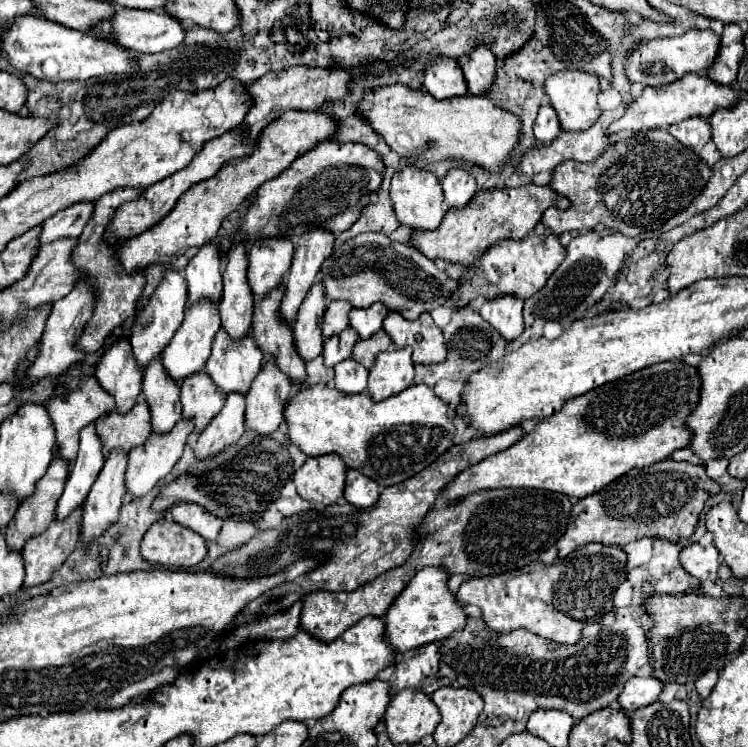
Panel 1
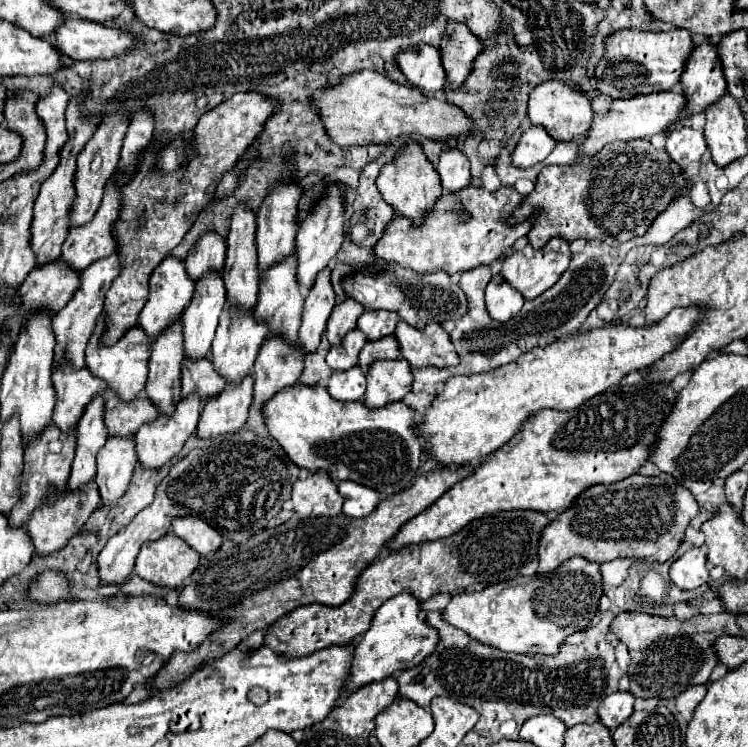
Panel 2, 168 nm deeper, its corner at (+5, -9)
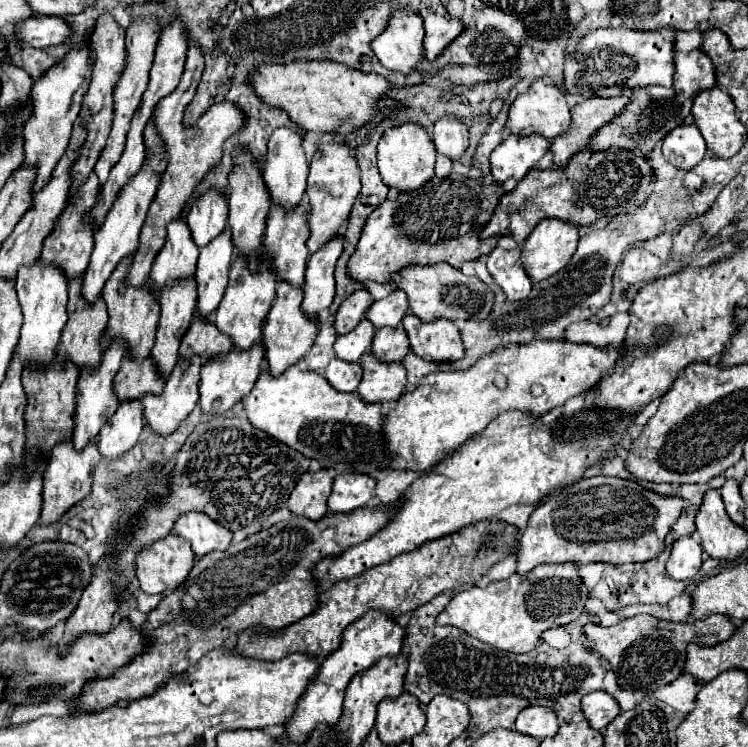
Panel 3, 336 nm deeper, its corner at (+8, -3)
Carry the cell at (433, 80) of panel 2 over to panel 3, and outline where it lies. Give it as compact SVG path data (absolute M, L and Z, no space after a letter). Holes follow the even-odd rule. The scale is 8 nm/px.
M396 11L386 31L372 41L372 51L390 71L410 73L424 59L424 23L420 15Z

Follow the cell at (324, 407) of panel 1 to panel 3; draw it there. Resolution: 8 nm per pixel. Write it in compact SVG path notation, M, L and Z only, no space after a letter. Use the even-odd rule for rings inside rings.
M292 365L280 377L262 371L252 393L244 399L244 409L256 429L266 431L298 453L304 453L304 457L336 473L354 471L372 475L388 469L392 463L392 453L388 453L382 433L386 417L382 405L364 403L358 393L340 393L332 389L322 375L302 371L298 365Z

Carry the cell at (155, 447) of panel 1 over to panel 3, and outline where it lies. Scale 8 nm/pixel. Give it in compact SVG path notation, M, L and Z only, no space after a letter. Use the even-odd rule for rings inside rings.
M180 359L176 363L176 369L172 371L172 375L166 379L164 391L160 395L144 395L142 397L142 407L144 407L144 423L146 427L150 427L156 435L160 437L168 437L170 433L174 433L174 429L178 429L178 425L190 415L190 411L196 407L198 403L198 381L200 381L200 359Z

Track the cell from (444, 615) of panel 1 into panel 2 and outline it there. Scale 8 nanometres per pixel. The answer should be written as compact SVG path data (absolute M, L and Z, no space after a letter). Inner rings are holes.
M397 595L379 607L375 613L371 627L363 633L363 637L355 643L353 661L351 661L351 675L343 685L343 693L351 693L361 685L371 681L381 681L395 671L403 671L407 667L415 667L425 659L437 643L437 635L433 627L427 627L425 621L419 619L419 605L411 595Z

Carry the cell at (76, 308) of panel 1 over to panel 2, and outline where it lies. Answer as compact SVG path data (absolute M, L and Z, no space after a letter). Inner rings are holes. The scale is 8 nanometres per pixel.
M113 251L113 255L99 259L95 263L91 263L91 267L87 267L85 271L81 271L81 287L77 289L75 297L53 317L53 333L57 337L57 347L55 347L55 365L59 363L73 363L75 369L81 369L85 365L85 347L89 343L89 337L93 333L95 321L103 311L103 301L105 301L105 293L111 287L113 279L121 273L123 269L123 259L119 257L117 251Z

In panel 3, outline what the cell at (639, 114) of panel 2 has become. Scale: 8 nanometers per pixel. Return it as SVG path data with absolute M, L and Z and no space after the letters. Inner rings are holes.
M592 97L586 99L584 103L576 105L572 109L572 125L566 133L558 135L554 139L554 143L550 145L550 151L554 153L554 165L562 167L568 165L568 161L584 147L588 147L588 137L592 137L592 133L596 129L600 129L600 125L608 125L608 121L612 121L612 117L616 117L616 113L620 113L620 109L624 109L624 105L628 105L628 97L616 97L616 99L602 99L602 97Z

